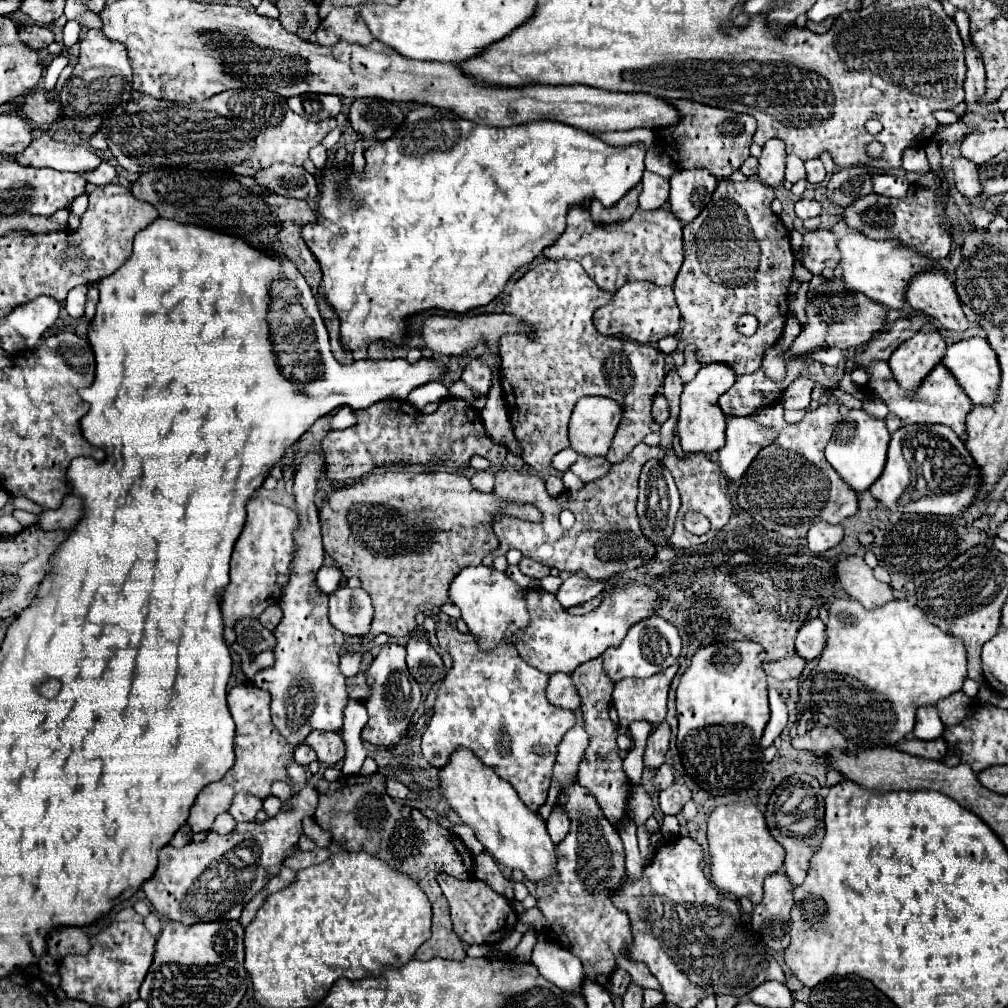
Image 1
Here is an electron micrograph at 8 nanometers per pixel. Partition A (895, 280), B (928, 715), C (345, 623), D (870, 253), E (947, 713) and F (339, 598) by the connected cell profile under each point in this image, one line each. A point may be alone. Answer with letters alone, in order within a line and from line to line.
A D
B
C F
E

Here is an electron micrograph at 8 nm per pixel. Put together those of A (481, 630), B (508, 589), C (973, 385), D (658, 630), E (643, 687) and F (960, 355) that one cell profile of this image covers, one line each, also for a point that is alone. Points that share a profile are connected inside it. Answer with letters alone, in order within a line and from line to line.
A B
C F
D
E

